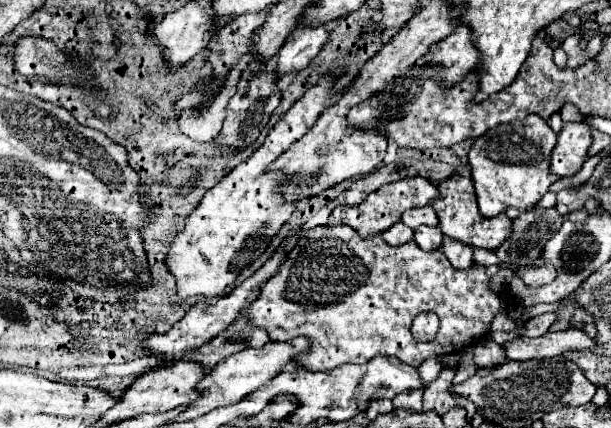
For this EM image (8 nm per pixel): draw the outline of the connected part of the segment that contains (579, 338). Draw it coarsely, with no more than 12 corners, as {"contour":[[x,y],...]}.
{"contour":[[579,328],[517,338],[505,344],[509,360],[591,350],[595,338]]}

